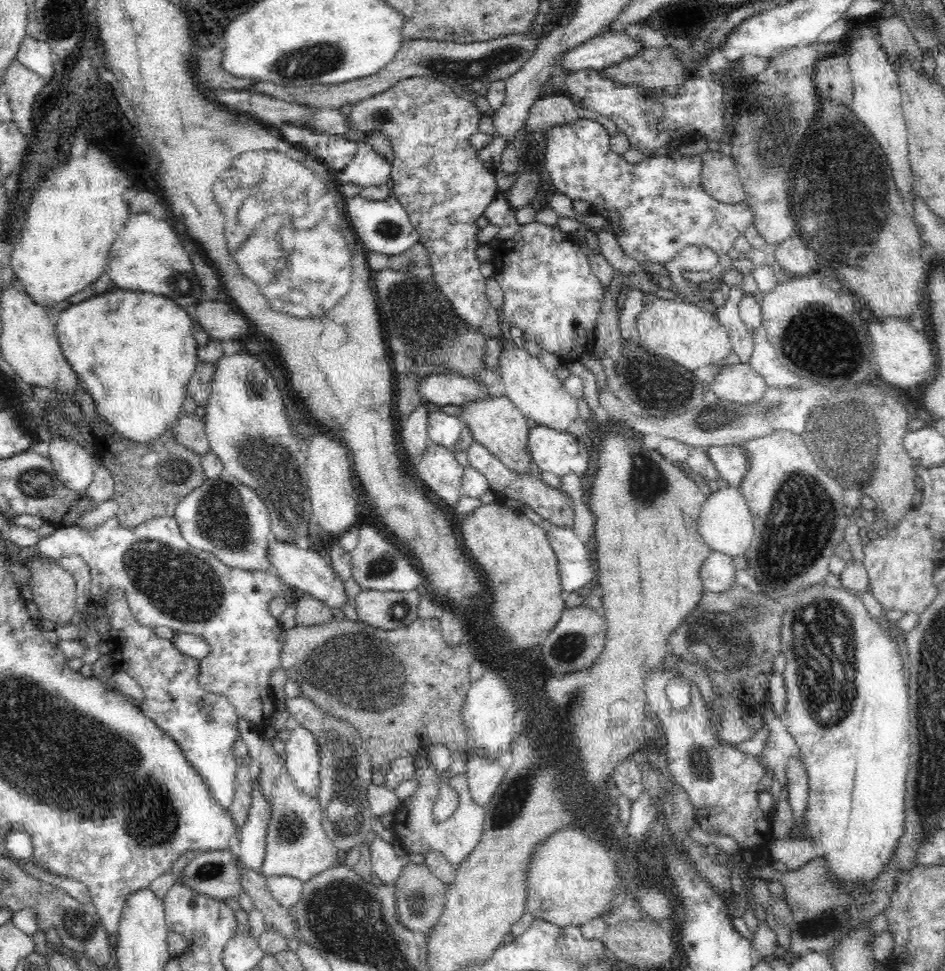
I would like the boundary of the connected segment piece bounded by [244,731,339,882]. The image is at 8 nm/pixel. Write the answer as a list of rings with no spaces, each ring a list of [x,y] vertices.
[[[250,732],[250,738],[244,736],[254,746],[254,756],[260,762],[260,790],[265,802],[269,804],[269,822],[266,826],[267,845],[261,873],[268,876],[292,876],[306,882],[324,870],[337,864],[338,847],[323,829],[322,807],[316,795],[303,794],[291,775],[286,772],[286,762],[280,762],[280,756],[272,750],[272,743]]]

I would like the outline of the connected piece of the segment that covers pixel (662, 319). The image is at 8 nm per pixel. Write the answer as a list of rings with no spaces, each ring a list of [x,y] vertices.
[[[658,299],[644,306],[637,316],[633,331],[642,339],[642,345],[660,358],[667,358],[686,370],[704,374],[709,364],[722,362],[723,358],[728,355],[730,358],[734,354],[728,332],[722,324],[718,324],[716,317],[700,310],[694,301],[688,299]]]

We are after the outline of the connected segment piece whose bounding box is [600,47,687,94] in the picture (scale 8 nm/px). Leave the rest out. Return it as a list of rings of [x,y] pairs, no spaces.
[[[646,47],[632,58],[607,66],[600,72],[605,74],[605,78],[616,80],[616,83],[676,94],[686,70],[668,49]]]

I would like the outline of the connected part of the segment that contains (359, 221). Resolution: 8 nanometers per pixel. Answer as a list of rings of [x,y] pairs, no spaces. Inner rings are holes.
[[[360,195],[348,197],[345,199],[345,209],[356,234],[355,238],[359,239],[367,251],[394,256],[420,243],[419,234],[412,226],[407,210],[392,195],[384,200],[362,198]]]

